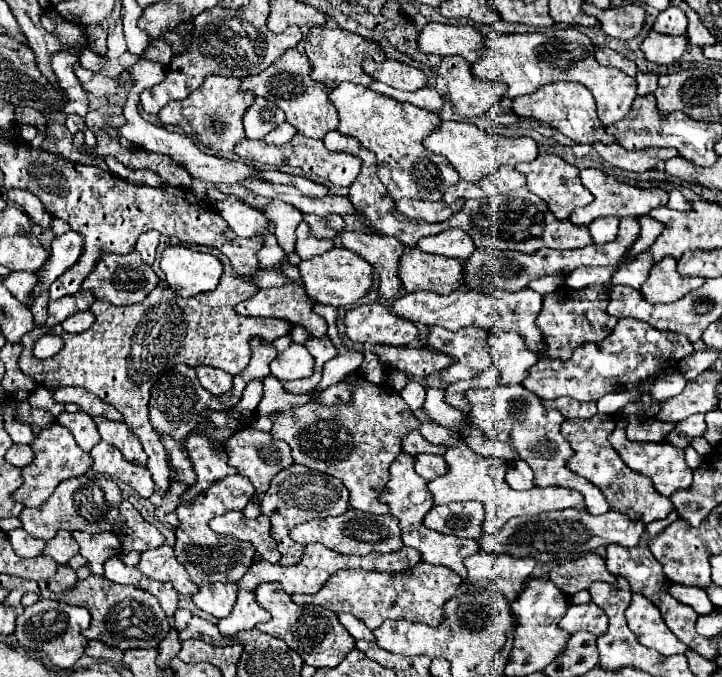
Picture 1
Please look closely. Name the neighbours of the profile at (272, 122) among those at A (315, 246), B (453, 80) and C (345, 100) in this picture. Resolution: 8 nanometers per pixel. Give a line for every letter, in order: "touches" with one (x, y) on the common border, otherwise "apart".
A: apart
B: apart
C: apart

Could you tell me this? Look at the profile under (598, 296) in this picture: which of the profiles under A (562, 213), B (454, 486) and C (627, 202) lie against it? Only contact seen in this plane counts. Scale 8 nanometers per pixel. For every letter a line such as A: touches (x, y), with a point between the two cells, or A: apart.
A: apart
B: apart
C: apart

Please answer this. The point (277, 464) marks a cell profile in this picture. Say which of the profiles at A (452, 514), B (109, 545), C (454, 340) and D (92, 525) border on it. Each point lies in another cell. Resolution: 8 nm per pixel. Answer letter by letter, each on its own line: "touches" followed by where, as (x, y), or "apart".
A: apart
B: apart
C: apart
D: apart

